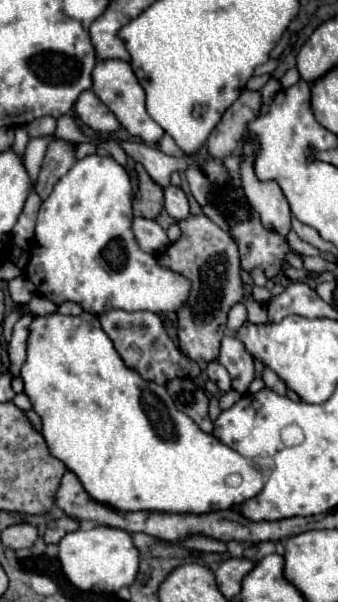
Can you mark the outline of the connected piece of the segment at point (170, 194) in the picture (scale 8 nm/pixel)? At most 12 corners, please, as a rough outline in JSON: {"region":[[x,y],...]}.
{"region":[[179,186],[165,188],[165,210],[175,220],[189,216],[189,202]]}

